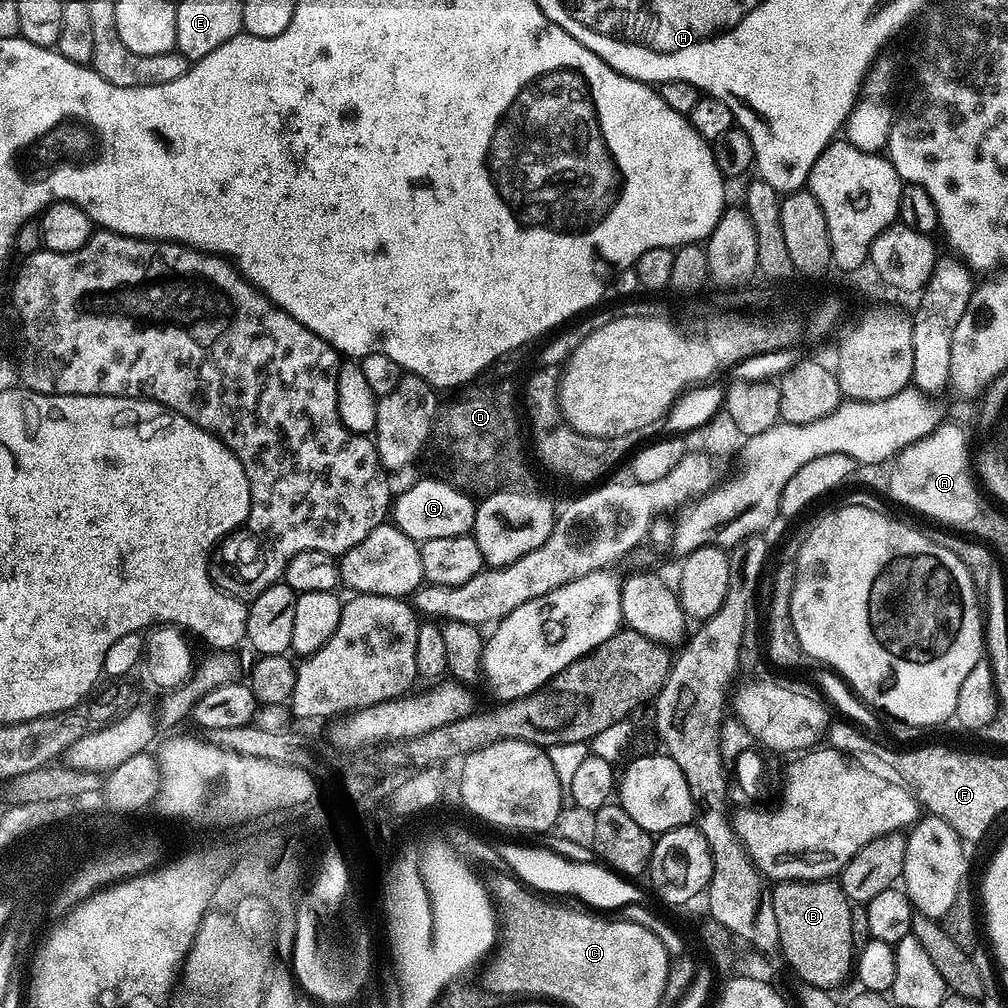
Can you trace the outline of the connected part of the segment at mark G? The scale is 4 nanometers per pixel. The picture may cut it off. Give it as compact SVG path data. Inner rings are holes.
M442 479L420 480L412 484L404 493L395 497L390 508L390 520L397 528L403 528L409 538L423 542L430 538L463 536L471 533L476 517L473 497L458 491Z

